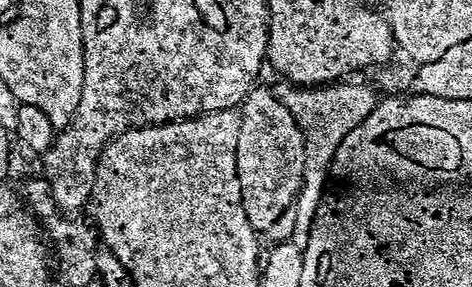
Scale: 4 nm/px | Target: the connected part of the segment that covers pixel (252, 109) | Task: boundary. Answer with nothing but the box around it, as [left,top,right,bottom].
[238,88,306,232]

